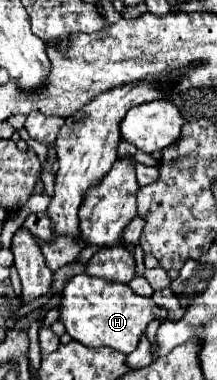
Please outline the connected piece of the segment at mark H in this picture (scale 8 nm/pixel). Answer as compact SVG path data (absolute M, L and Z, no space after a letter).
M80 273L80 275L74 275L66 281L62 293L60 293L60 305L58 305L58 311L60 311L60 321L64 323L66 327L66 333L80 341L82 345L86 347L112 347L120 353L130 353L136 349L138 345L138 339L142 335L142 331L146 329L146 325L154 319L154 317L160 317L158 313L158 307L152 299L146 299L142 295L136 295L126 283L110 283L106 279L98 279L98 277L90 277L86 273Z

